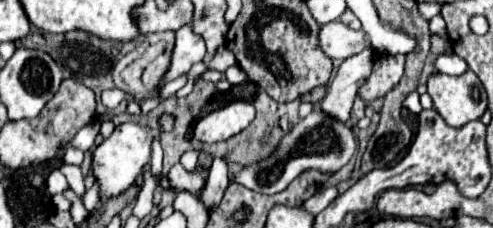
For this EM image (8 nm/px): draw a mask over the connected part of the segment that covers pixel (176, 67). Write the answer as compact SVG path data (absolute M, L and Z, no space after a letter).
M182 26L176 32L176 44L174 44L174 50L170 56L170 66L162 76L162 84L186 74L192 68L192 64L202 62L204 56L206 56L204 40L200 40L200 36L196 36L192 32L192 28Z

